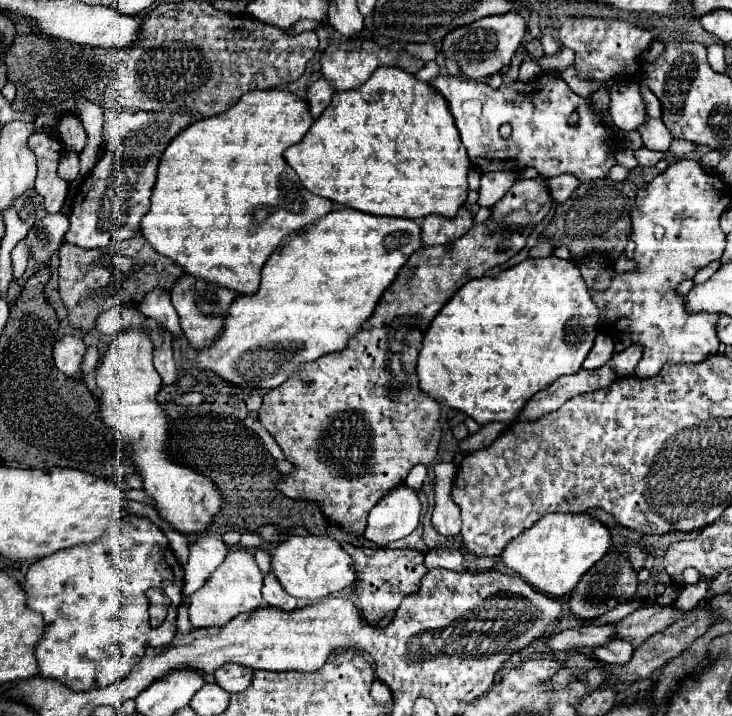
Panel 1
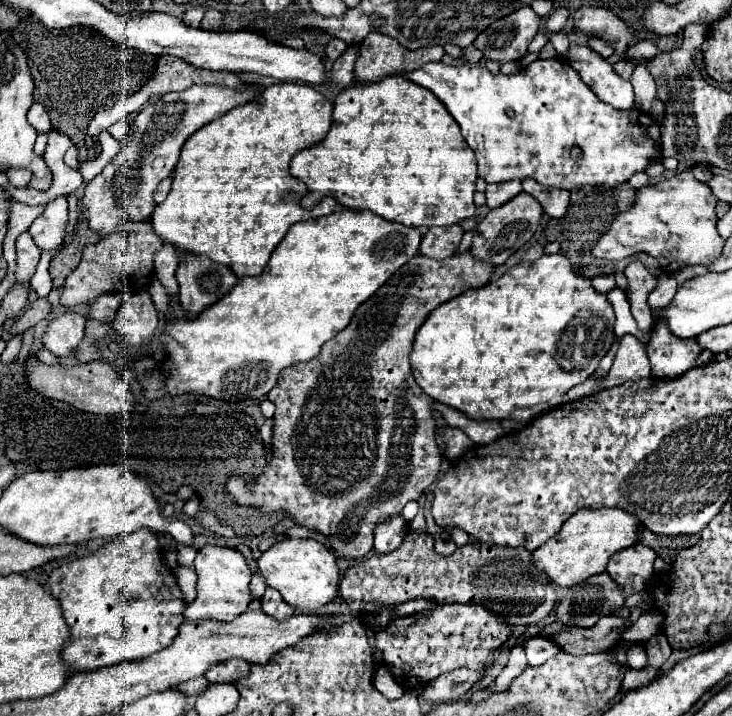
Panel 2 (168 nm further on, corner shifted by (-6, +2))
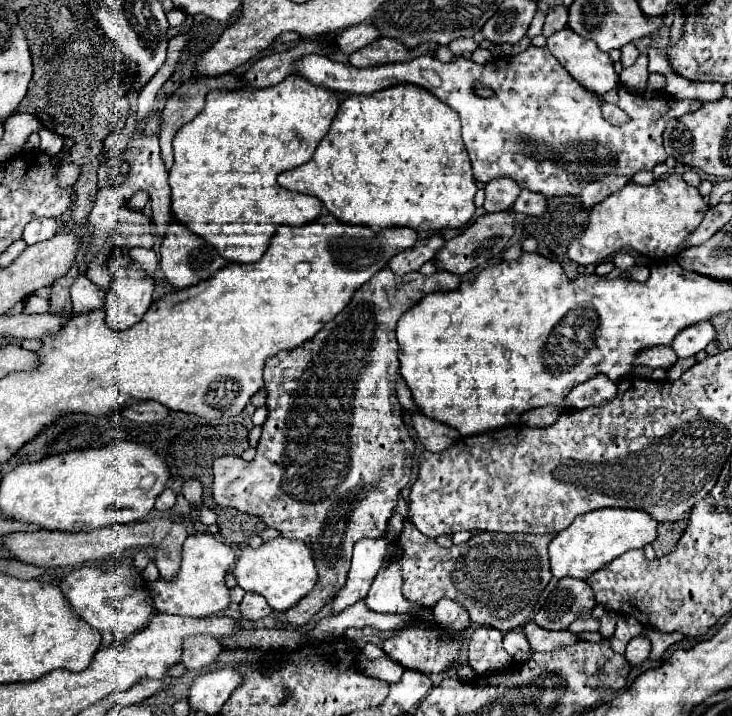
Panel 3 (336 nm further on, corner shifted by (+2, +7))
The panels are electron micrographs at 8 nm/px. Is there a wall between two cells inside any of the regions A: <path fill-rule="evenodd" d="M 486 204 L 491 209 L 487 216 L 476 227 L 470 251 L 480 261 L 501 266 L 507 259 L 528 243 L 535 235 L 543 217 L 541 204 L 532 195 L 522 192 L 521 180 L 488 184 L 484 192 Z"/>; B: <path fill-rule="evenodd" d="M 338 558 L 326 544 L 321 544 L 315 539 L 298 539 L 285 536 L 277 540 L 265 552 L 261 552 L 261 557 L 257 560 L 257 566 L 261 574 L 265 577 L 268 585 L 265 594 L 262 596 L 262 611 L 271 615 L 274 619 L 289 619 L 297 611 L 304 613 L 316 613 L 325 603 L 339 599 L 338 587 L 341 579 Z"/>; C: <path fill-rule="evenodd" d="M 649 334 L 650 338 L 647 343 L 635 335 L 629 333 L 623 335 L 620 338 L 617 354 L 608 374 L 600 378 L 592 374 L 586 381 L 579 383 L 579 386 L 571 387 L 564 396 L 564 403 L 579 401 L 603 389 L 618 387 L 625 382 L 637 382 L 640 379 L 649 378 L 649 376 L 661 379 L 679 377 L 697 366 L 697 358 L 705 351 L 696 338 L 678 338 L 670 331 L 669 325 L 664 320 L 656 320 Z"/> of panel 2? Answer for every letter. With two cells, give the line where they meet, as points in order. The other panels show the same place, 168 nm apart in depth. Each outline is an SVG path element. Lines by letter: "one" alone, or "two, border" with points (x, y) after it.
A: two, border (522, 192), (506, 201), (491, 209)
B: two, border (268, 586), (275, 589), (297, 610)
C: two, border (646, 343), (646, 355), (652, 375)

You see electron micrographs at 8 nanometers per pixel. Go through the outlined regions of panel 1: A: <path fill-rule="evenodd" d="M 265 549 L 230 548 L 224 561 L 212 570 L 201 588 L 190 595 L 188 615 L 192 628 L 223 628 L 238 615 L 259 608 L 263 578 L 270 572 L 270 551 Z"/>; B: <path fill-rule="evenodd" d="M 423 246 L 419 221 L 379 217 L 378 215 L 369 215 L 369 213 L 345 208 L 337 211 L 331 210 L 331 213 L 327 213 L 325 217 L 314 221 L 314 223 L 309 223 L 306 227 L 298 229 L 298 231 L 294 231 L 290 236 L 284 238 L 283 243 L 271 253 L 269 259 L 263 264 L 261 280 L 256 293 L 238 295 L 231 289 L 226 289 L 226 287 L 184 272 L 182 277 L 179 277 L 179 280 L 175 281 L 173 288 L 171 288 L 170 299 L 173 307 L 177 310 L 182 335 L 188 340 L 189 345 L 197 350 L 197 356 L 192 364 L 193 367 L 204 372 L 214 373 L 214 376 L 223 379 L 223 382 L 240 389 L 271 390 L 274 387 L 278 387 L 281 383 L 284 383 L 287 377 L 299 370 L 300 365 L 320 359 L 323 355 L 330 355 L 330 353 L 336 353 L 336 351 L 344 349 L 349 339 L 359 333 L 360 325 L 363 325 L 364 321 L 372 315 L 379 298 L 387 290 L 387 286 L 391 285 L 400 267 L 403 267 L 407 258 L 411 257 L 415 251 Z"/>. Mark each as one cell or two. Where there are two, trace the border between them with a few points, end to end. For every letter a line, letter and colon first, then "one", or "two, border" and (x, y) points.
A: two, border (253, 551), (256, 566), (264, 574)
B: two, border (238, 295), (228, 306), (220, 332), (206, 346), (200, 347), (197, 350)

